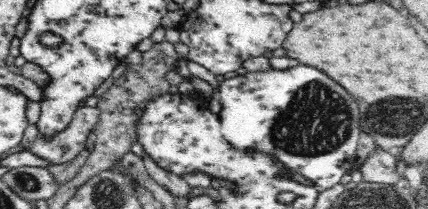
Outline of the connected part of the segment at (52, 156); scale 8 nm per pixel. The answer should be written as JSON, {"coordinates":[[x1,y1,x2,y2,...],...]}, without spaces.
{"coordinates":[[78,106,71,123,59,135,48,139,39,133,29,152,53,165,75,159,86,148,89,134,94,133,100,114,98,106]]}

